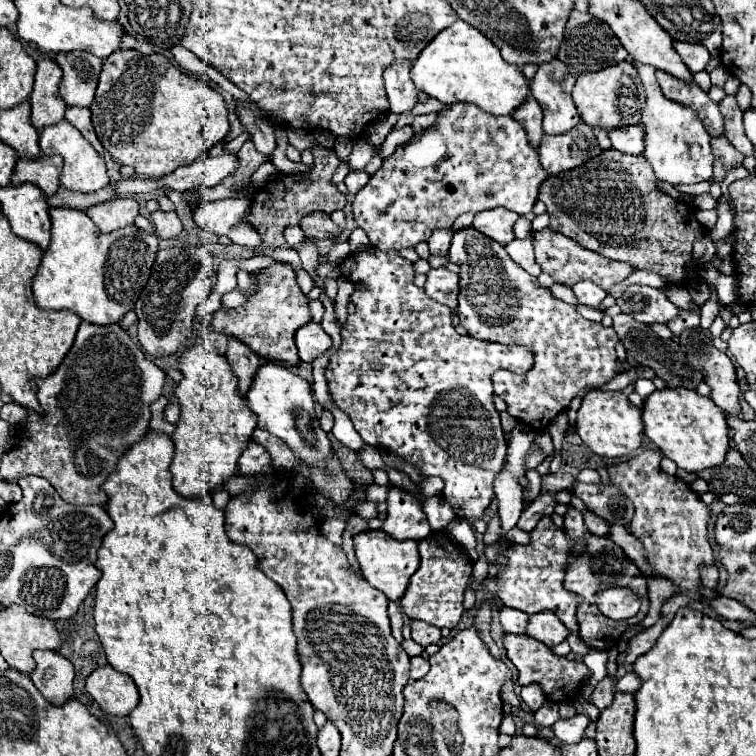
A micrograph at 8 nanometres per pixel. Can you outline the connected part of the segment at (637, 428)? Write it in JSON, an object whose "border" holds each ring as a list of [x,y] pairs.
{"border":[[[592,389],[584,395],[582,407],[578,411],[578,421],[576,421],[576,431],[580,439],[590,447],[592,453],[598,457],[624,457],[638,449],[642,445],[642,435],[644,435],[644,423],[642,423],[642,411],[636,409],[628,397],[620,391],[598,391]]]}

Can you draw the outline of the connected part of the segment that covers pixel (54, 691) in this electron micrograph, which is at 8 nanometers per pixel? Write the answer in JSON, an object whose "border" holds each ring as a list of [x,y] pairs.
{"border":[[[36,651],[34,653],[36,669],[30,675],[36,689],[54,705],[64,705],[68,699],[76,697],[72,679],[72,663],[54,651]]]}

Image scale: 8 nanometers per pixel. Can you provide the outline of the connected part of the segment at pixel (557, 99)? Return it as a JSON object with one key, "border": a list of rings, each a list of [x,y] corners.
{"border":[[[558,59],[542,63],[530,79],[530,93],[544,113],[544,133],[566,133],[580,123],[580,115],[572,103],[574,77]]]}

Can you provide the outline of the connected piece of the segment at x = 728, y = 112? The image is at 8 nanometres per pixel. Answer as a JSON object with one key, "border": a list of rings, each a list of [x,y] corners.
{"border":[[[726,95],[724,101],[720,103],[720,111],[724,117],[724,137],[730,141],[730,145],[734,149],[738,149],[744,155],[752,155],[754,147],[748,141],[748,137],[744,135],[744,127],[742,127],[742,111],[736,103],[736,99],[732,95]]]}

